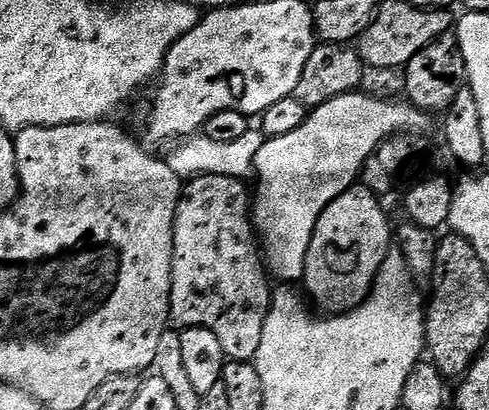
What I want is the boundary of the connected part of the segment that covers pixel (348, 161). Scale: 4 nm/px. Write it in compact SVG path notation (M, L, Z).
M355 92L345 94L336 100L328 100L323 106L315 106L306 115L306 122L300 124L300 128L296 128L296 132L288 132L288 136L280 136L279 138L268 138L263 141L260 152L256 152L256 160L254 161L253 173L258 174L258 194L252 198L252 221L260 239L260 253L264 259L264 265L271 279L277 280L282 284L298 284L303 281L302 273L306 267L306 253L310 247L310 241L314 235L314 229L318 223L318 217L324 212L324 208L332 201L339 198L345 190L351 189L355 185L354 182L358 178L358 173L362 170L362 165L366 161L375 157L376 151L387 138L393 138L396 134L404 134L407 132L422 132L425 131L427 115L411 106L409 101L401 100L402 102L389 102L386 98L373 98L370 94L362 94L363 92Z

